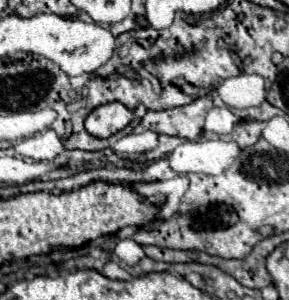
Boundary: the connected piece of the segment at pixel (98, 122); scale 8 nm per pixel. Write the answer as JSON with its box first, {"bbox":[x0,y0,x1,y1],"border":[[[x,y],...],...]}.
{"bbox":[84,103,132,139],"border":[[[106,103],[96,107],[86,117],[84,127],[92,137],[106,139],[124,129],[130,121],[132,121],[132,111],[128,107],[124,107],[122,103]]]}

